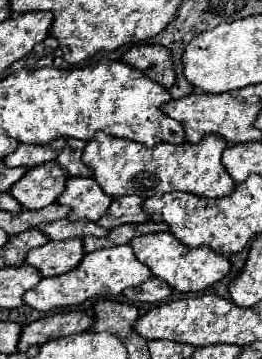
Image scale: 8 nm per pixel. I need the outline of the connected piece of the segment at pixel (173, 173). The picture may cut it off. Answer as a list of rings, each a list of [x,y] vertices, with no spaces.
[[[99,131],[85,147],[83,163],[93,167],[97,183],[111,197],[139,195],[143,199],[165,191],[187,191],[197,197],[227,197],[233,193],[235,183],[221,163],[227,141],[219,135],[205,135],[199,143],[159,143],[147,147],[131,139],[117,139]]]

